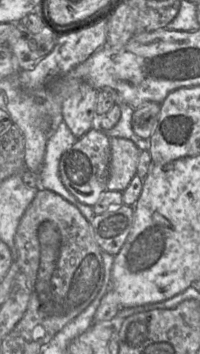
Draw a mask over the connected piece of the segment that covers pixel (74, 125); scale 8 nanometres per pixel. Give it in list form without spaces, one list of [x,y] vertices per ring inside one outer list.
[[[82,83],[76,92],[62,103],[63,121],[76,138],[81,138],[97,123],[98,91],[88,83]]]

